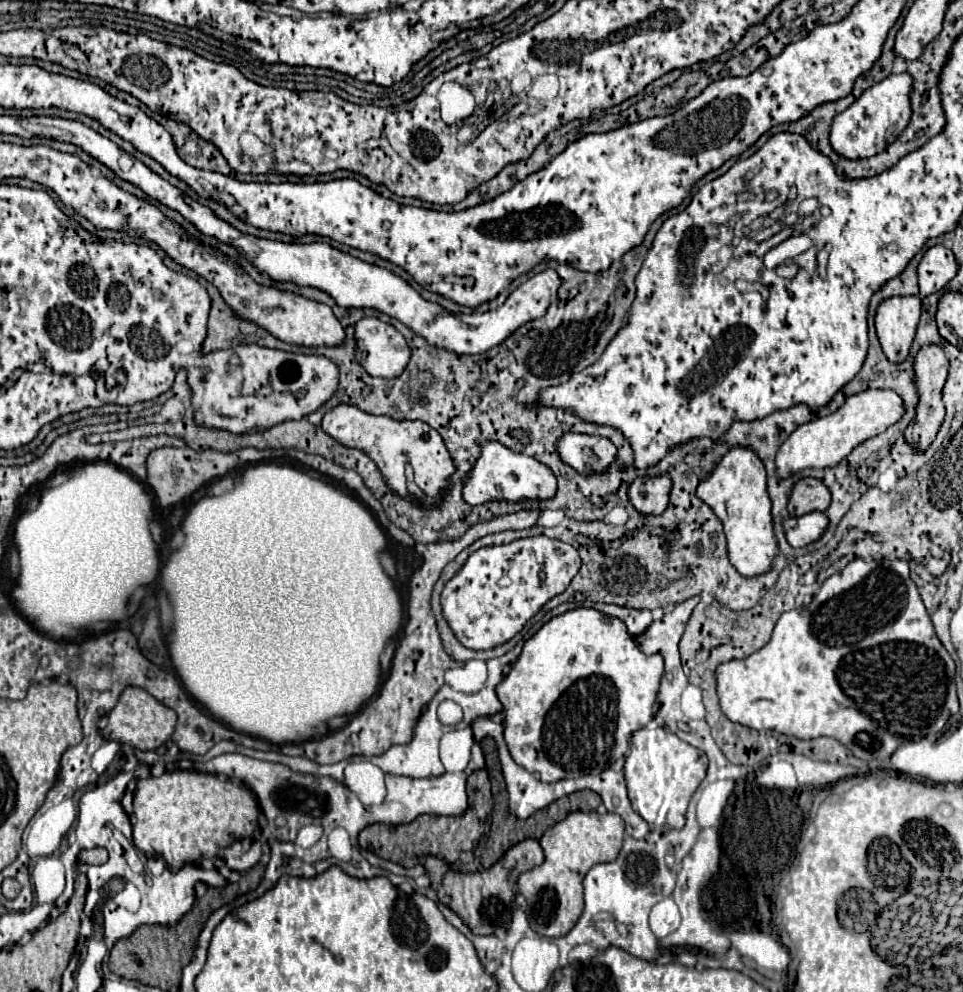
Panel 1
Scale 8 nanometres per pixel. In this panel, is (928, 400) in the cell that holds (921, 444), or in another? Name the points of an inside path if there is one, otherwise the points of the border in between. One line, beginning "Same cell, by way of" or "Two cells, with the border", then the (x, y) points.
Same cell, by way of (922, 443), (924, 428)

